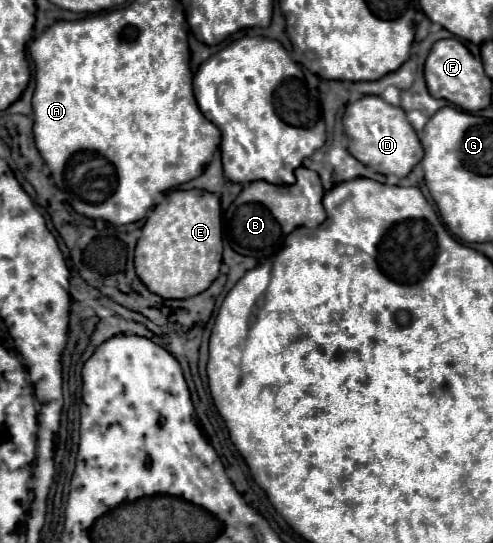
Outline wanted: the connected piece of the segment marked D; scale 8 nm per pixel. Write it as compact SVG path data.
M363 95L355 103L349 103L343 115L343 127L353 139L349 141L349 153L367 167L383 167L385 173L405 177L423 159L423 147L415 129L407 121L405 111L389 105L377 95Z

